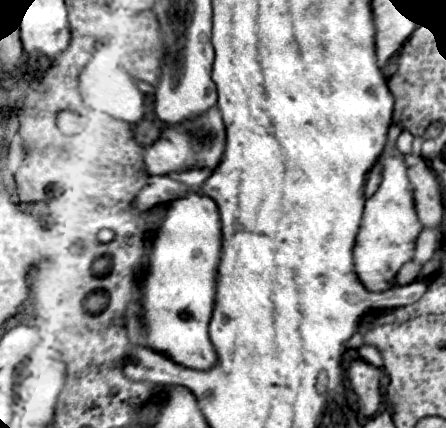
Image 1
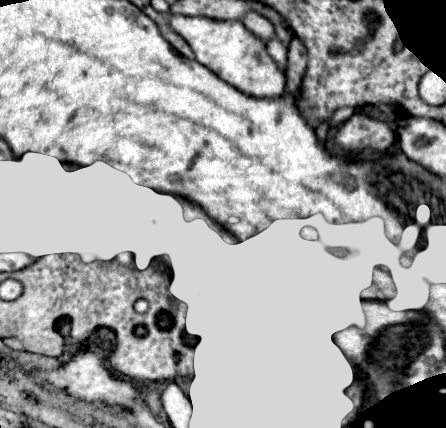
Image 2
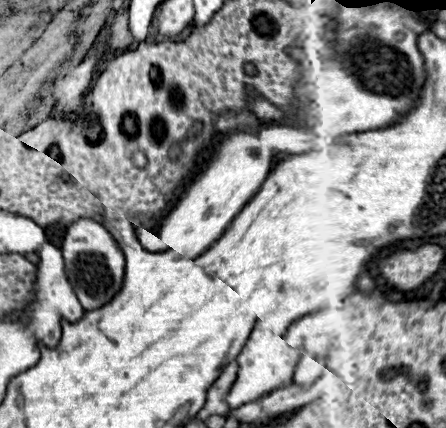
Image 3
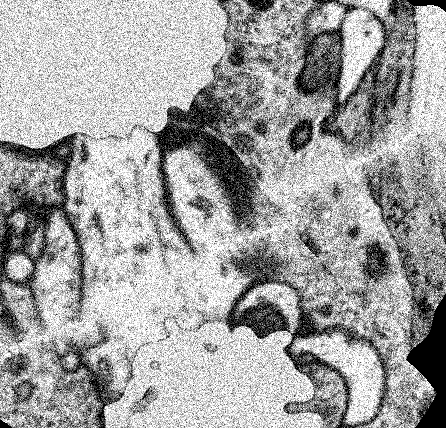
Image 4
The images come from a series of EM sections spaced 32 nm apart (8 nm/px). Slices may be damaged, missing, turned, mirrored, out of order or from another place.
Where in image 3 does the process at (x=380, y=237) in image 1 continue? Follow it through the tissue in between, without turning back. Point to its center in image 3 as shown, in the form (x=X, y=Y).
(x=271, y=360)

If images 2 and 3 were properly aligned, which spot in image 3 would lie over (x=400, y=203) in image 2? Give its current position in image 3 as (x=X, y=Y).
(x=428, y=206)

